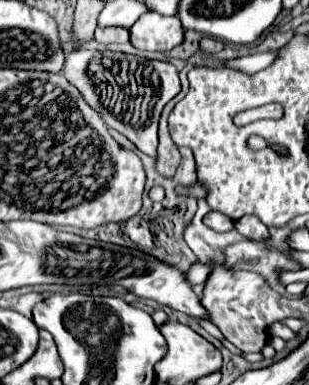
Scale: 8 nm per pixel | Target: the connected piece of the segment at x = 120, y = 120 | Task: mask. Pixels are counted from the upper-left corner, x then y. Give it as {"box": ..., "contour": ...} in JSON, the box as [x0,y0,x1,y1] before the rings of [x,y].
{"box":[63,49,181,157],"contour":[[[75,49],[67,55],[63,75],[79,89],[85,101],[95,107],[105,123],[123,133],[139,151],[157,157],[157,123],[163,107],[181,91],[177,69],[167,61],[139,59],[135,55],[115,51]]]}

